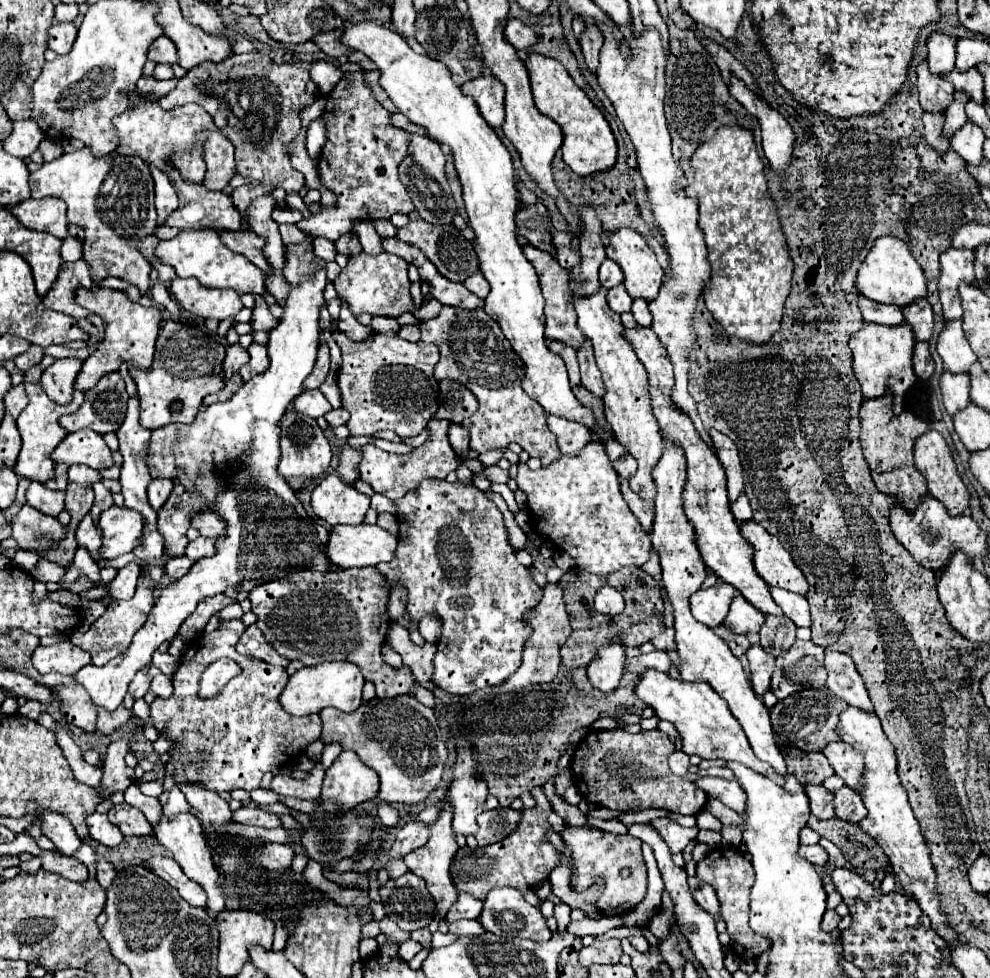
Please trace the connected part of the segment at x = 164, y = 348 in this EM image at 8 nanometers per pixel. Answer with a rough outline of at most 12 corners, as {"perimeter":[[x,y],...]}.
{"perimeter":[[168,320],[154,368],[130,368],[140,424],[190,424],[222,390],[224,346]]}

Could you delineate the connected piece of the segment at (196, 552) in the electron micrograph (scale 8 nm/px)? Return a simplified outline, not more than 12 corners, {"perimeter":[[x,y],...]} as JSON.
{"perimeter":[[196,538],[186,556],[200,560],[216,554],[216,538]]}

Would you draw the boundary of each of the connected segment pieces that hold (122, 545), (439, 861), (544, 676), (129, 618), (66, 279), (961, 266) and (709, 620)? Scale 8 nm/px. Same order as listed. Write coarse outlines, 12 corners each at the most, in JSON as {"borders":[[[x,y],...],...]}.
{"borders":[[[112,506],[100,514],[100,560],[132,552],[142,542],[140,512]],[[446,800],[430,840],[404,856],[436,902],[430,932],[456,902],[450,864],[458,850]],[[560,584],[526,612],[522,666],[500,694],[552,682],[572,628]],[[140,576],[132,600],[112,600],[70,640],[104,666],[130,646],[154,606],[154,582]],[[83,259],[64,262],[44,306],[72,318],[90,316],[74,302],[94,282]],[[974,252],[940,254],[938,294],[946,320],[962,318],[960,282],[974,282]],[[718,582],[690,596],[696,620],[724,622],[734,588]]]}

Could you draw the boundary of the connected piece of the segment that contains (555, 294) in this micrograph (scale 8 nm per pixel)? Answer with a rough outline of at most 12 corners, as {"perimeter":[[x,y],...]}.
{"perimeter":[[522,246],[546,300],[546,338],[578,348],[570,272],[548,252]]}

